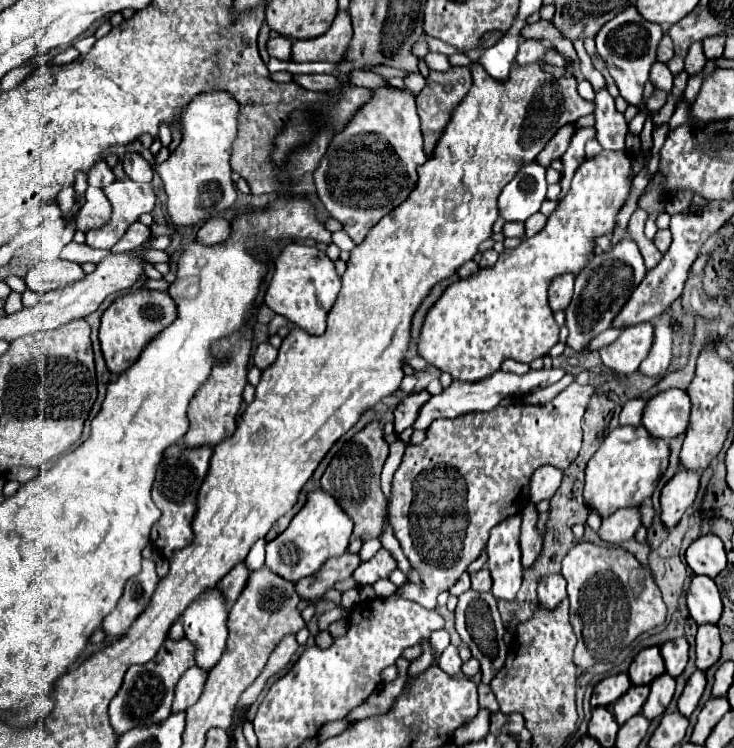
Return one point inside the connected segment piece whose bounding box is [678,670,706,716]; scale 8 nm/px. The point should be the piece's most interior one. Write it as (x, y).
(688, 701)

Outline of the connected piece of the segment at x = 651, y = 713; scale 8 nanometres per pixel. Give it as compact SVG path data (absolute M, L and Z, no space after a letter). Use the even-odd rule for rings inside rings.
M664 672L650 684L650 696L642 708L642 714L648 720L660 716L666 710L666 706L670 704L672 696L674 696L674 678Z

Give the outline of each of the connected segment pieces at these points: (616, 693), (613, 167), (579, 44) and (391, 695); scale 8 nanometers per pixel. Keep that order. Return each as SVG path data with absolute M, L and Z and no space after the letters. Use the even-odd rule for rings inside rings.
M622 672L622 674L616 674L616 676L604 678L604 680L602 680L600 684L596 684L596 688L594 688L594 694L592 694L592 700L590 700L592 708L614 704L630 686L632 686L632 682L630 682L628 674L624 674L624 672Z
M602 150L598 156L586 158L586 160L578 166L578 170L574 172L574 178L572 178L572 184L570 184L568 194L560 200L558 208L548 216L546 226L544 226L534 238L524 240L524 242L522 242L518 248L514 248L514 250L504 250L504 252L500 254L496 266L492 266L492 268L480 268L474 276L464 278L464 280L458 280L458 282L454 282L454 284L450 284L450 286L446 288L446 292L440 296L440 300L438 300L438 302L430 308L430 312L426 314L426 320L424 320L424 326L422 326L422 334L420 334L420 342L418 342L418 352L420 352L420 356L422 356L428 364L432 364L432 366L436 364L436 368L440 368L442 372L452 374L452 378L472 380L472 382L490 376L494 370L500 368L500 364L502 364L504 358L514 358L514 360L518 360L518 362L530 364L532 360L546 356L548 350L558 342L558 332L560 332L560 328L558 328L556 322L554 322L552 310L550 310L550 306L548 306L548 286L550 286L550 280L554 280L554 276L574 274L574 272L578 274L578 272L582 272L582 268L590 262L590 256L596 254L596 248L598 248L598 246L596 246L594 240L596 240L598 236L604 236L604 234L608 234L608 236L614 234L616 222L618 222L618 220L616 220L616 218L618 218L618 212L620 212L622 206L626 204L626 200L628 200L628 196L630 196L630 190L632 190L632 172L634 172L634 170L632 170L632 162L630 162L630 156L628 156L626 150L622 150L622 152Z
M576 40L573 42L573 45L580 60L579 68L583 77L592 84L592 87L597 92L606 84L604 77L593 67L592 60L584 48L584 42L582 40Z
M400 658L396 662L398 666L398 678L394 682L388 682L384 684L378 692L374 692L370 696L370 700L366 700L366 704L360 704L360 708L356 708L354 712L350 712L350 716L346 716L348 722L356 722L356 720L362 720L366 716L374 716L374 714L384 714L386 710L390 710L390 706L394 704L396 696L402 692L406 680L408 680L408 660Z

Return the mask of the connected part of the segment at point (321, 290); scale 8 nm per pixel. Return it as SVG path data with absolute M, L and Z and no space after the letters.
M290 242L274 260L274 272L264 300L270 310L286 316L292 324L304 328L310 334L322 334L326 328L326 314L332 308L338 292L340 276L326 252L302 242Z

